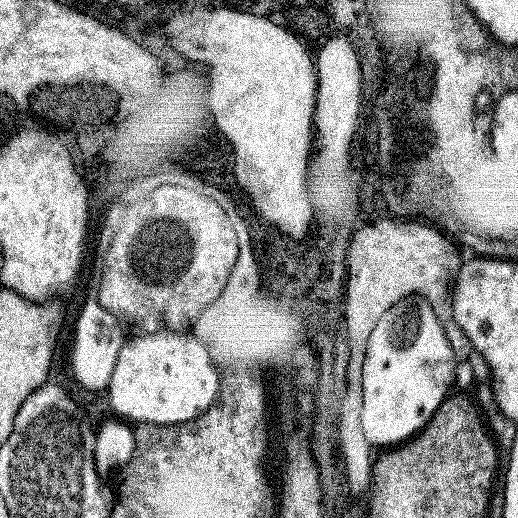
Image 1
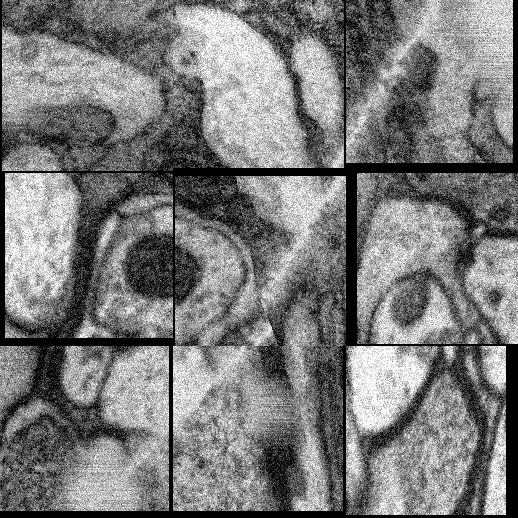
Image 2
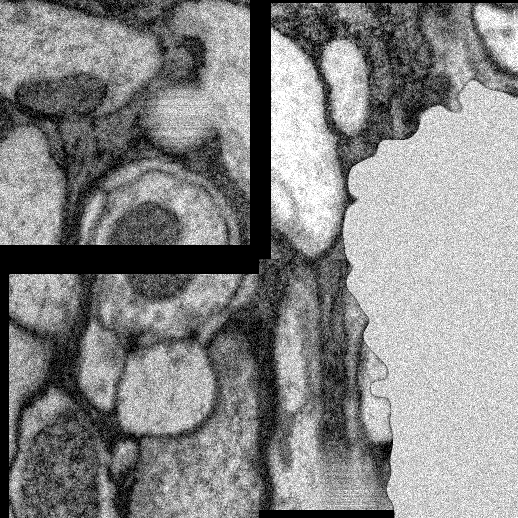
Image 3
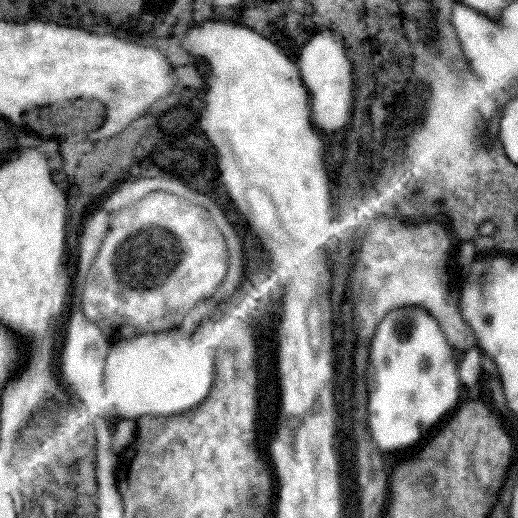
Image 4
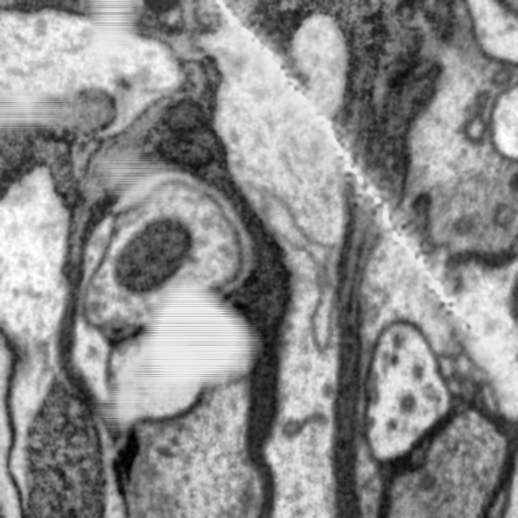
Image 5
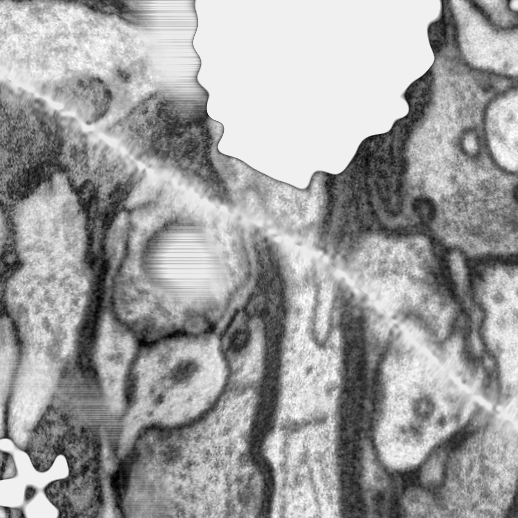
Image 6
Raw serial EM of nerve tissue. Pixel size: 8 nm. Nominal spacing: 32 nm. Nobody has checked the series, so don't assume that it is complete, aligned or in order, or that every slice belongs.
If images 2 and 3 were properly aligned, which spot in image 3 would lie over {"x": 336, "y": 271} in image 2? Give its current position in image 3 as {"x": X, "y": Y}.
{"x": 331, "y": 286}

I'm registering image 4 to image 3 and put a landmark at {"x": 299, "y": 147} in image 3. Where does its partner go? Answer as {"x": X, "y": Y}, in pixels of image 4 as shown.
{"x": 280, "y": 150}

